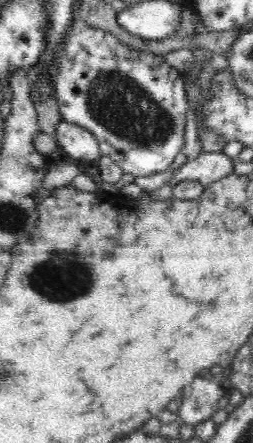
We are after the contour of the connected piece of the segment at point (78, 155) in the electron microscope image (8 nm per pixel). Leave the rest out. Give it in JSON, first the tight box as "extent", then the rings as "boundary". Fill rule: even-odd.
{"extent":[56,120,103,160],"boundary":[[[62,120],[56,126],[56,141],[62,152],[76,160],[97,160],[103,154],[99,149],[98,139],[82,125]]]}

